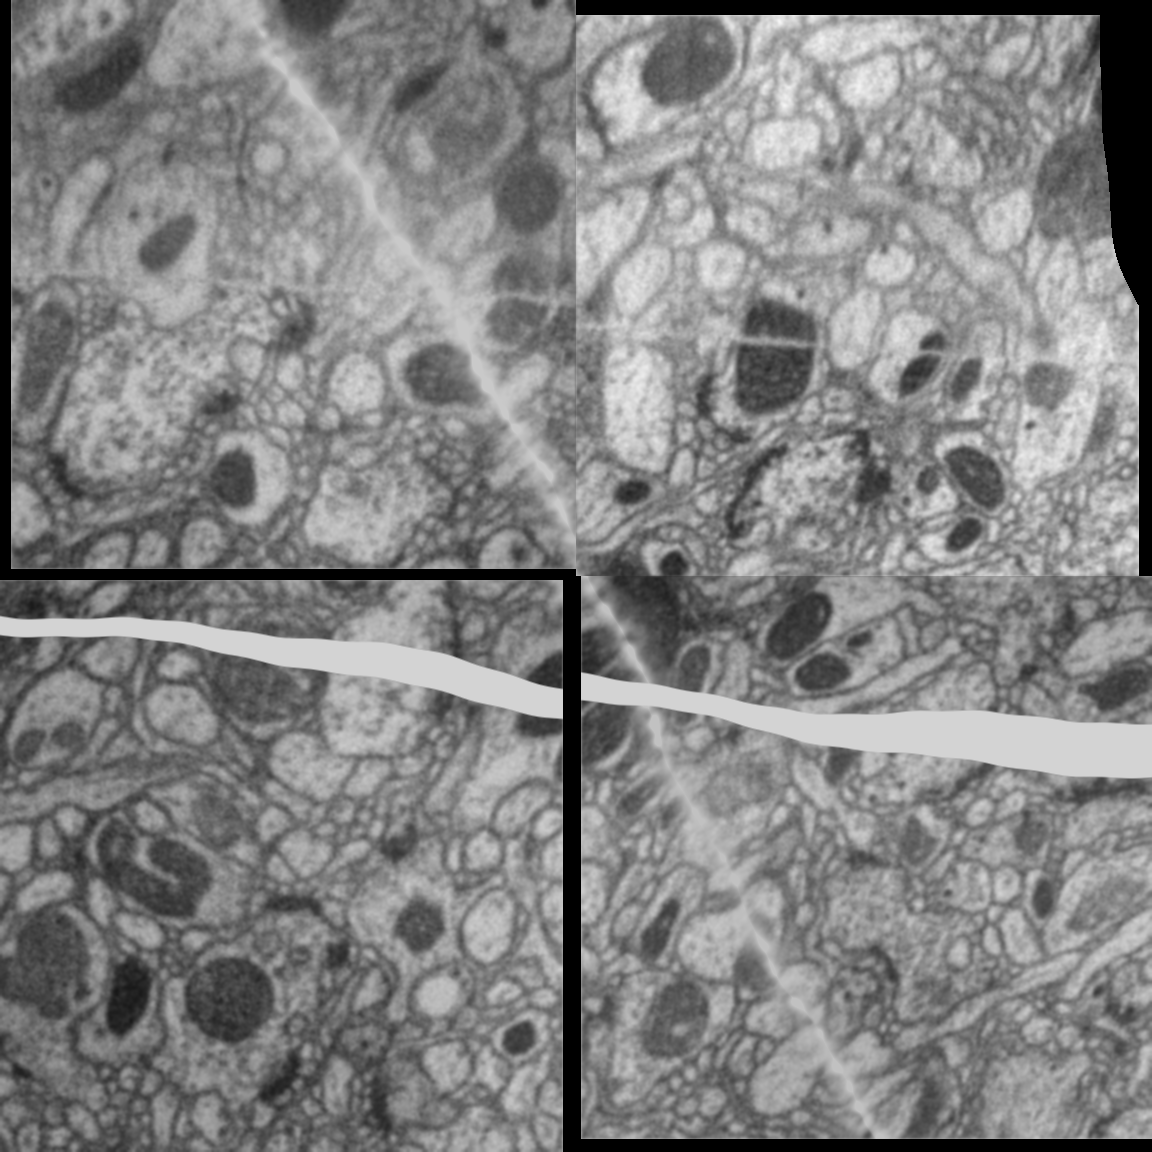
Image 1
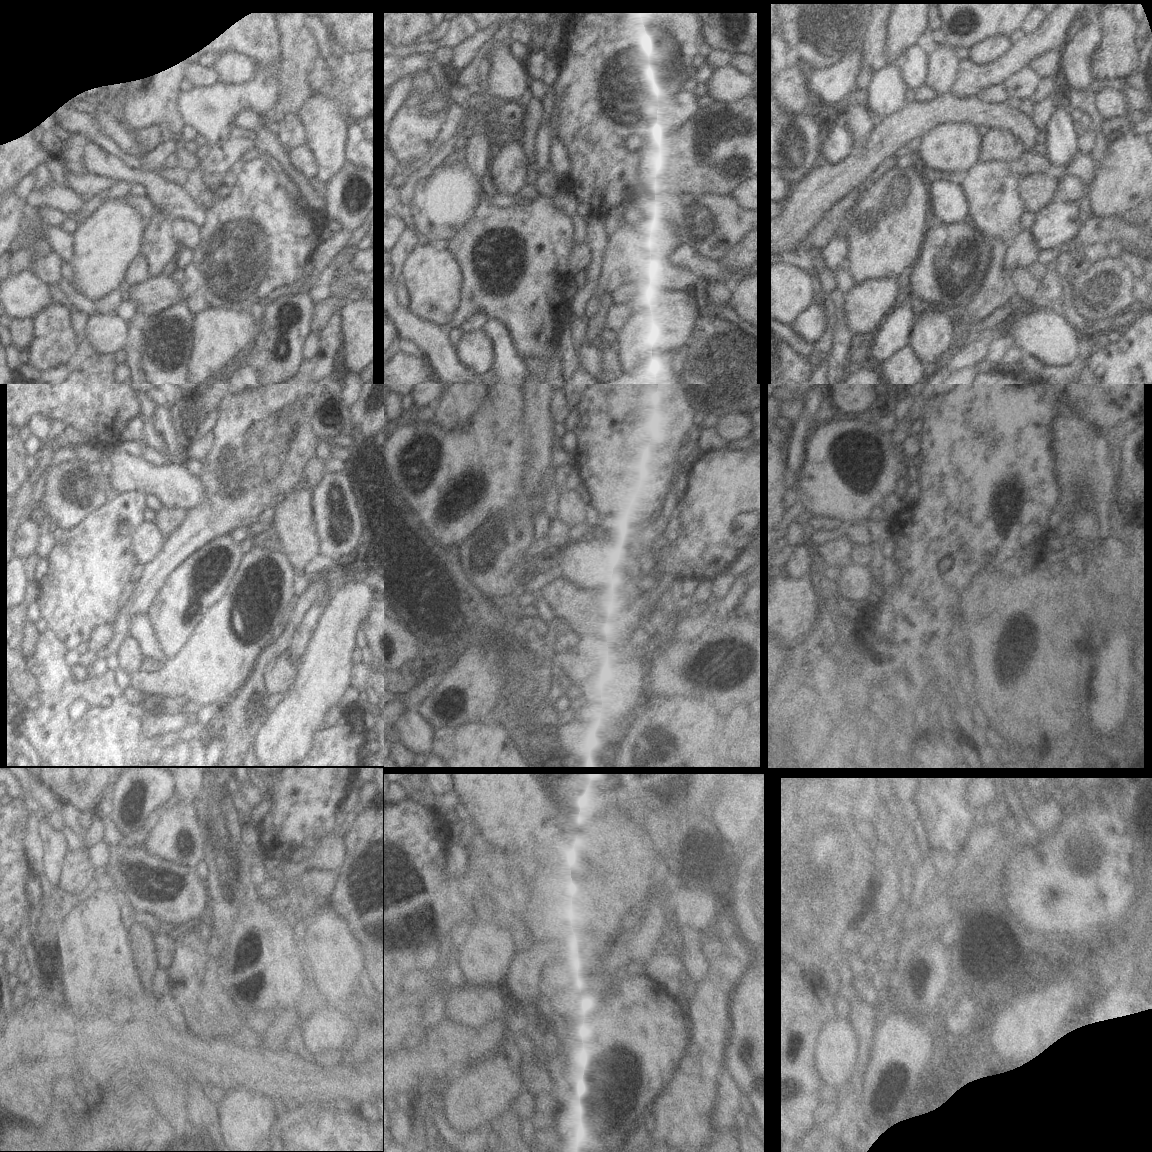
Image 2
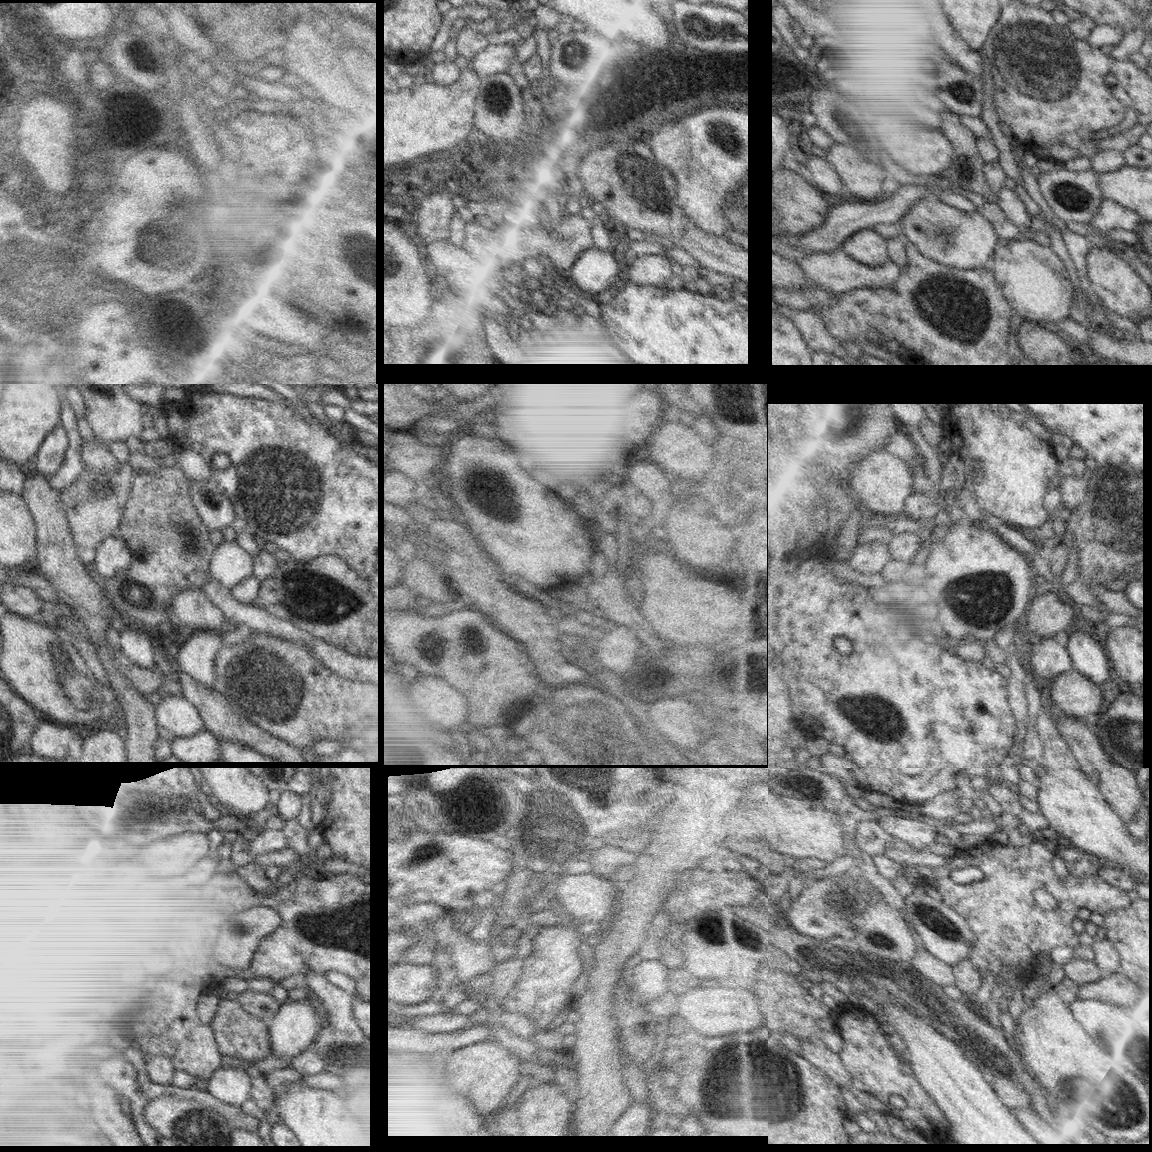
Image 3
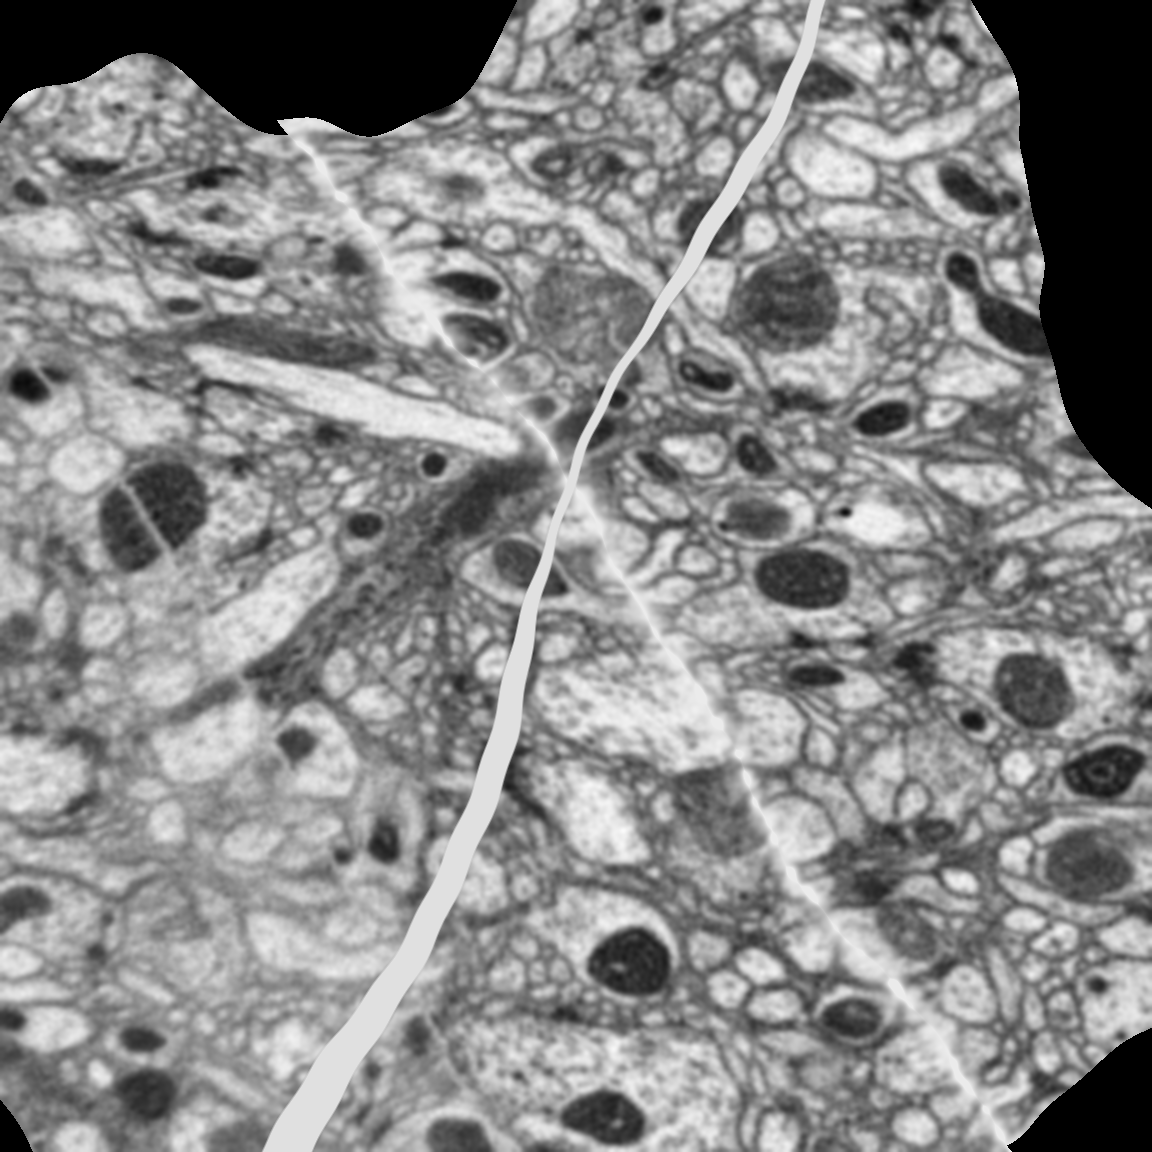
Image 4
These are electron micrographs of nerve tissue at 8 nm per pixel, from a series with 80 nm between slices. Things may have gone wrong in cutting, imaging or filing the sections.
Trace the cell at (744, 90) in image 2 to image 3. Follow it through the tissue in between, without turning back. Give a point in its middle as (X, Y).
(232, 564)

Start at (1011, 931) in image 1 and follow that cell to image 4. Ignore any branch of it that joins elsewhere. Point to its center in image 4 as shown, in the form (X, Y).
(554, 11)

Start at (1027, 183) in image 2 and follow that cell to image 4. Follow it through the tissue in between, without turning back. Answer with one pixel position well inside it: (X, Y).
(953, 1108)

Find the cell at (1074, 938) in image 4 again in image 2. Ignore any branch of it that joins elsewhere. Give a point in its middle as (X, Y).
(913, 60)

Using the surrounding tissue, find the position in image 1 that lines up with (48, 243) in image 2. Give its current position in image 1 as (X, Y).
(825, 1102)

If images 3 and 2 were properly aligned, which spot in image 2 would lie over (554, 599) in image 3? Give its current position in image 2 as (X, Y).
(677, 990)

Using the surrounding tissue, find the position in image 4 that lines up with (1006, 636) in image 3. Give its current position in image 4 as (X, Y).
(674, 986)

